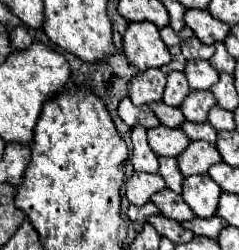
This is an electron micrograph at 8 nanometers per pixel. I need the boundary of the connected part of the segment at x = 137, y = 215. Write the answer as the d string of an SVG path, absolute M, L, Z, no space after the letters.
M149 202L145 206L129 206L129 210L127 210L127 216L133 222L133 226L143 226L147 216L151 216L151 214L159 214L159 208L153 202Z

